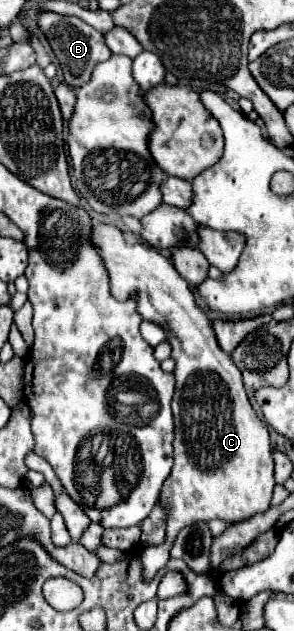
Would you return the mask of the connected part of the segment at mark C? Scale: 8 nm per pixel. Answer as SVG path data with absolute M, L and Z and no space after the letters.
M108 223L92 225L90 241L94 249L100 253L104 267L110 275L110 293L118 301L128 301L134 297L136 311L144 321L153 321L166 329L166 341L172 345L170 357L174 359L174 377L176 377L176 389L172 397L172 413L174 413L174 425L176 425L176 437L174 437L174 467L164 481L160 503L170 507L168 517L168 531L166 531L166 543L156 547L140 549L140 561L142 561L142 577L154 579L154 575L166 567L168 563L168 551L174 535L198 519L212 521L212 519L224 519L226 523L236 523L242 519L248 519L254 513L264 513L270 507L272 489L274 489L274 461L272 461L272 445L266 425L258 419L256 411L252 409L240 369L232 361L232 357L222 351L218 345L218 339L212 329L212 321L206 317L206 313L198 307L196 297L190 289L190 285L176 273L172 263L160 255L154 249L148 249L144 243L132 243L126 245L126 239L122 231Z

